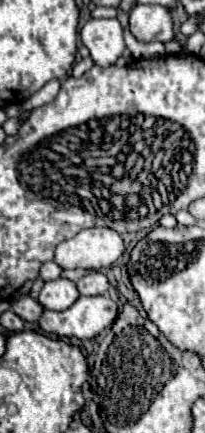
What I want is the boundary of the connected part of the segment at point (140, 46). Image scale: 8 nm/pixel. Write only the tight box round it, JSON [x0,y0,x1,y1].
[124,31,166,59]

